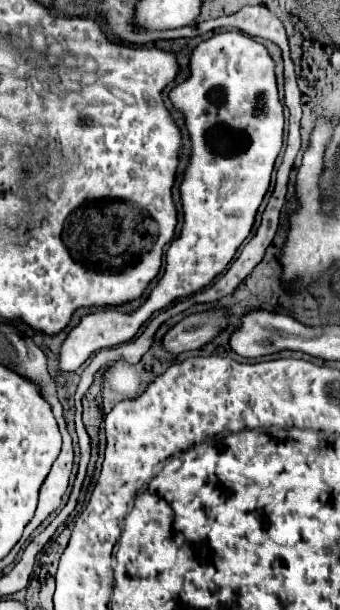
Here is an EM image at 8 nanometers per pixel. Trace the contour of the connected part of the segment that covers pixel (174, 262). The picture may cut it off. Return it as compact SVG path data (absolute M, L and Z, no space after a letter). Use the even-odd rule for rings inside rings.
M238 31L218 33L210 37L208 41L200 43L190 57L190 77L176 85L170 91L170 101L174 109L182 111L186 117L186 127L192 137L192 157L190 165L184 173L184 181L180 185L182 195L182 209L184 209L184 225L178 239L174 239L166 251L166 269L160 279L160 283L154 287L146 303L134 311L134 313L122 313L120 309L100 309L94 313L88 313L68 335L68 339L62 345L60 353L60 369L62 371L76 371L82 367L90 355L104 347L116 347L120 343L130 341L140 325L150 319L154 311L160 311L168 307L172 301L180 297L188 297L200 289L204 289L218 273L226 269L226 265L236 255L236 249L244 243L244 239L250 235L256 209L260 207L268 187L270 187L270 175L274 169L274 161L282 149L282 127L284 127L284 115L282 115L282 103L278 97L276 87L276 73L274 73L274 61L268 55L268 49L254 41L252 37L246 37Z

